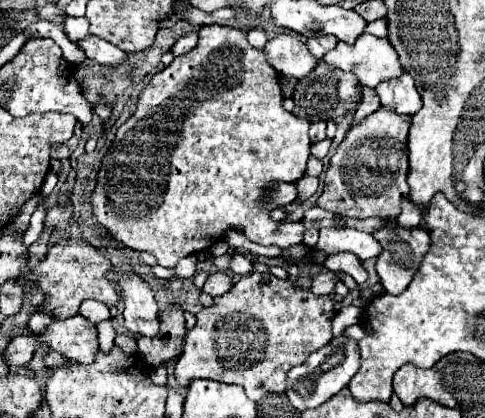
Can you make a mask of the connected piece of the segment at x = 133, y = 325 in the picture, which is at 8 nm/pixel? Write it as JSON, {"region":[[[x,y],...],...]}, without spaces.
{"region":[[[116,274],[124,300],[124,326],[132,338],[154,338],[158,336],[158,306],[150,286],[138,274]]]}

